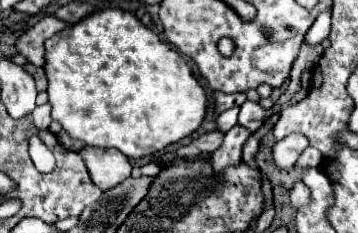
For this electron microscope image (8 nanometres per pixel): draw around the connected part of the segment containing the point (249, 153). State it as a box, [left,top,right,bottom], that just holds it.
[242,113,279,168]

